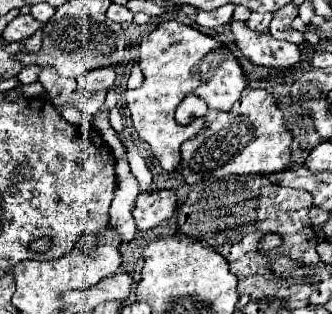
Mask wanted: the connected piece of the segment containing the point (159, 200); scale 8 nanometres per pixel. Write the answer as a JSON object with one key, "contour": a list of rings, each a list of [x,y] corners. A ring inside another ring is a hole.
{"contour":[[[143,190],[135,204],[133,216],[141,232],[157,228],[177,212],[177,196],[171,190]]]}

